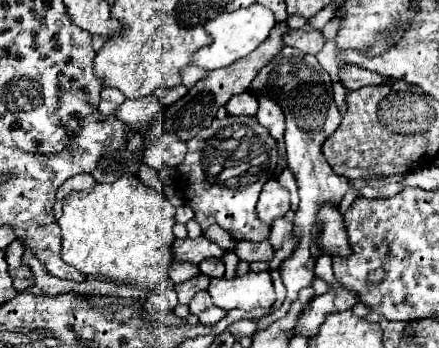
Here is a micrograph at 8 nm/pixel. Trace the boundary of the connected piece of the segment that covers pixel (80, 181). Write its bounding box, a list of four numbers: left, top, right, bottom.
[57,173,95,201]

